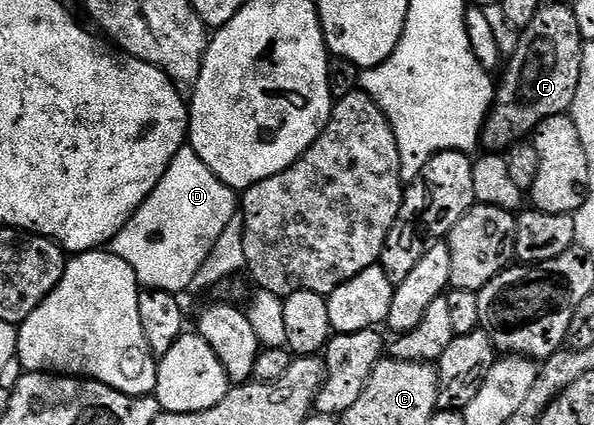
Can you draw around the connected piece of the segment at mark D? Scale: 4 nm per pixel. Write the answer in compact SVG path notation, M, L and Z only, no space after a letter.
M184 147L172 159L172 163L166 169L166 174L148 195L146 202L131 215L128 224L114 236L108 249L109 252L115 253L117 257L124 259L124 263L128 263L132 267L132 271L138 277L139 286L147 289L163 289L178 295L181 294L181 289L189 290L193 286L196 271L200 271L200 267L208 259L216 239L220 239L224 227L228 227L228 223L235 215L235 190L229 189L194 154L193 149Z

